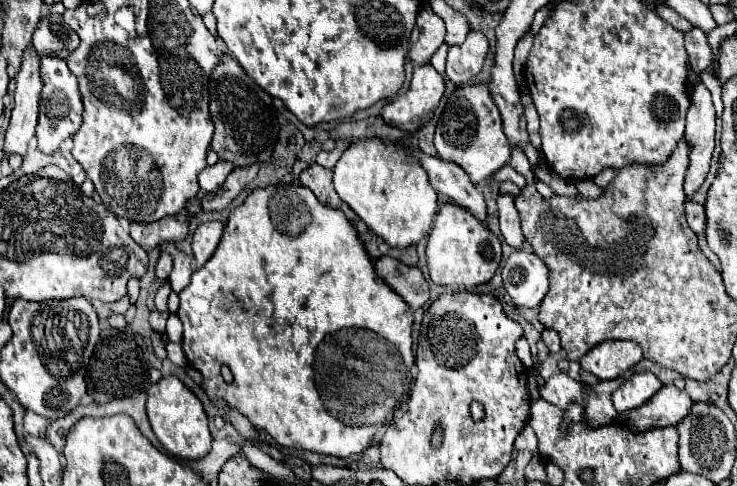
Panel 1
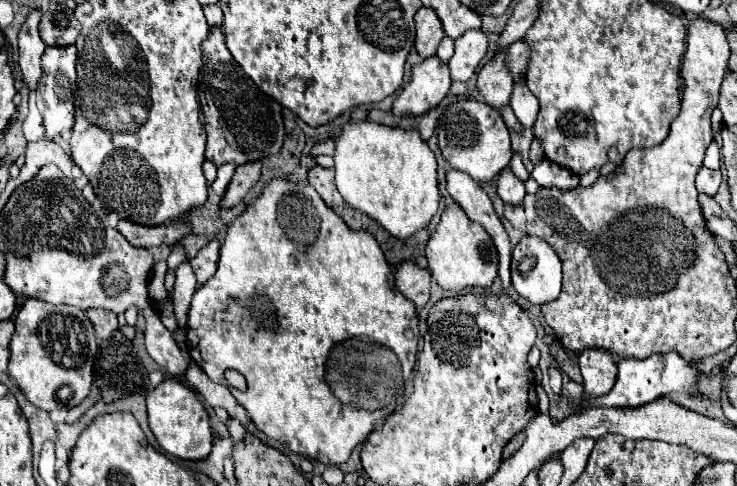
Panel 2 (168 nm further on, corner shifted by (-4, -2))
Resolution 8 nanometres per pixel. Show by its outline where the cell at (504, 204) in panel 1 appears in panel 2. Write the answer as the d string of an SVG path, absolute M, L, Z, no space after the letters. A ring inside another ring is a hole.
M504 168L498 176L498 196L504 204L520 204L524 200L524 182L508 168Z

